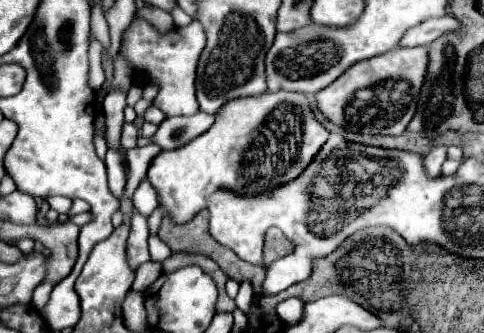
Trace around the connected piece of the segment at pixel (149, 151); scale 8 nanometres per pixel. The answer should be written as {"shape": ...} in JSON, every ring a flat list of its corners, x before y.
{"shape":[[148,144,148,146,142,146,142,148,132,148,132,150,126,150,126,162,128,162,128,176,138,182,140,178,144,178,152,158,160,152,160,146,156,144]]}

